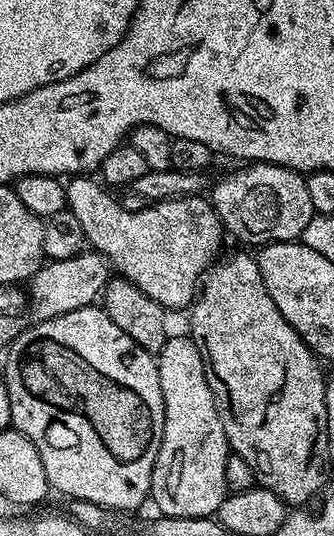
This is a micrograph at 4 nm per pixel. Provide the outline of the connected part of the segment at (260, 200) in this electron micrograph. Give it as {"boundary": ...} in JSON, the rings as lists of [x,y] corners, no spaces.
{"boundary":[[[247,163],[244,169],[227,173],[209,189],[209,200],[217,211],[224,230],[247,245],[262,247],[272,241],[294,241],[302,238],[309,219],[316,211],[309,199],[307,178],[280,165]]]}

